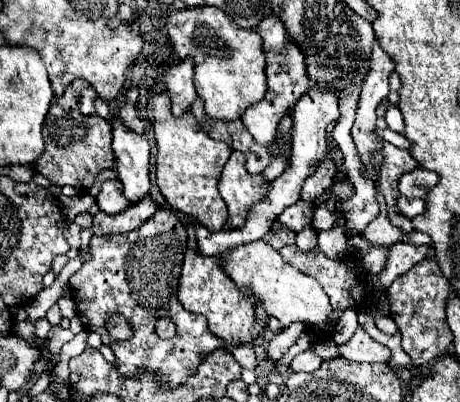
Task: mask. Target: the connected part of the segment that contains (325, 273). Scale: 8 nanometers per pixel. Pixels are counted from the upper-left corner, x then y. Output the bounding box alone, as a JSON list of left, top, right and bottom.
[280,245,362,317]

